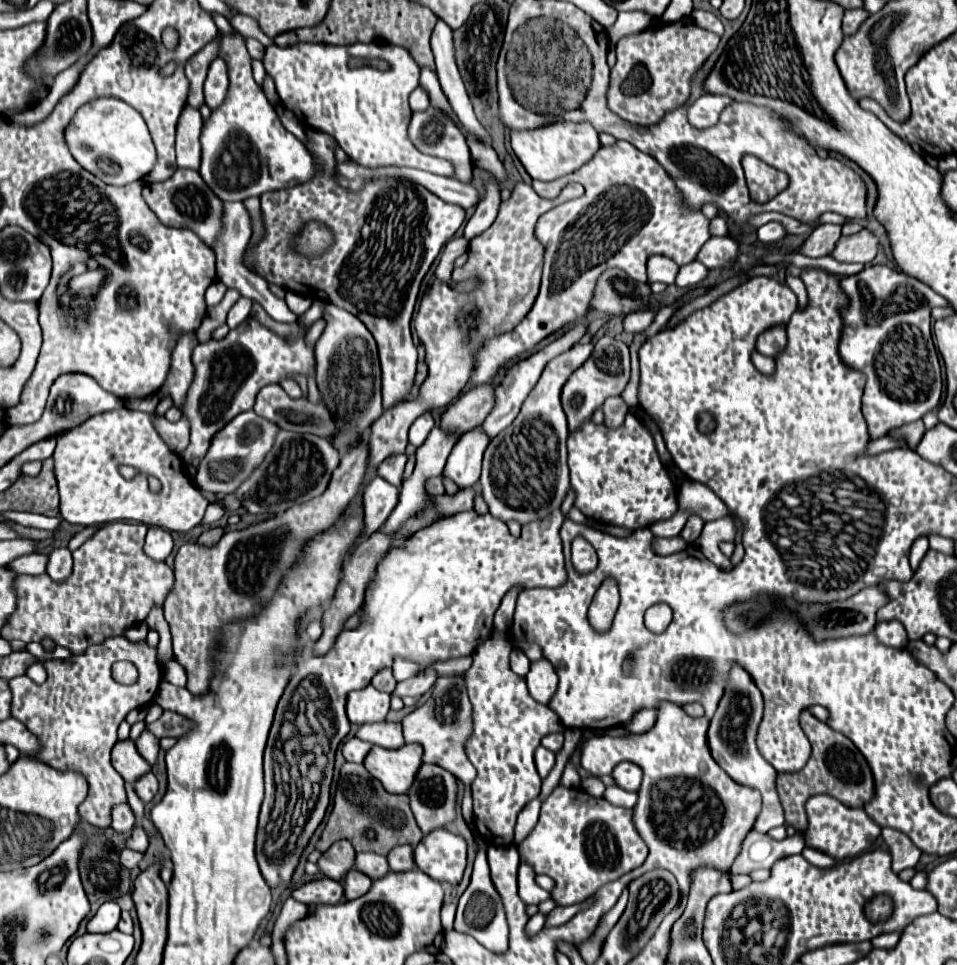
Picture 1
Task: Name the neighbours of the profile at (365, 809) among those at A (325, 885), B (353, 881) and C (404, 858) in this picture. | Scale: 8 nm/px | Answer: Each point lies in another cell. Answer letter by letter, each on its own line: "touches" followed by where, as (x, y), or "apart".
A: apart
B: apart
C: touches (398, 845)

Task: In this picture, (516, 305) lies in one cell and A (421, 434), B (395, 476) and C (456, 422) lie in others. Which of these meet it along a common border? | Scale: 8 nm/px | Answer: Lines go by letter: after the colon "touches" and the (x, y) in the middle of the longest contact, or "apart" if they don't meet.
A: touches (413, 422)
B: touches (387, 457)
C: touches (451, 402)

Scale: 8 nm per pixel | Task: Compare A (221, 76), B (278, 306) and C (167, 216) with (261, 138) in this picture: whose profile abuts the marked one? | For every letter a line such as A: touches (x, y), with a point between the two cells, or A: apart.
A: touches (228, 82)
B: touches (233, 201)
C: touches (209, 187)

